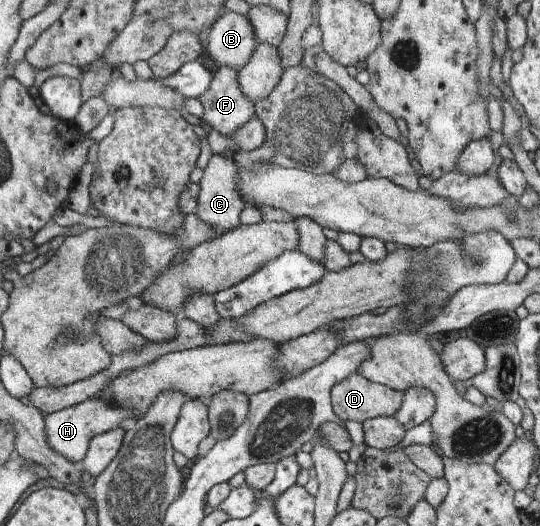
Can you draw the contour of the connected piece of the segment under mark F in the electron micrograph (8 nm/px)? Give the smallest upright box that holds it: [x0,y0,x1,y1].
[198,65,257,137]

